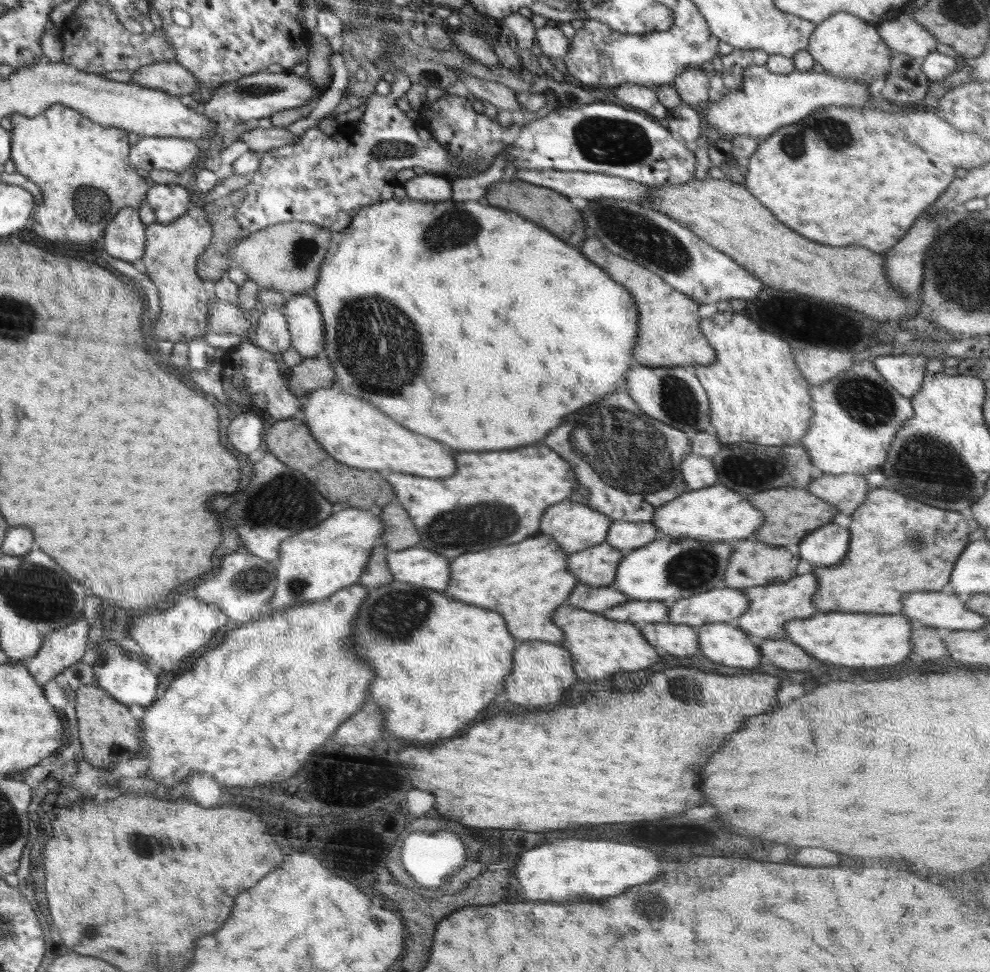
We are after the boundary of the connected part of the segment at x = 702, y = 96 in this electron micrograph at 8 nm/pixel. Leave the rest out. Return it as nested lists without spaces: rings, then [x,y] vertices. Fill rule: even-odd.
[[[693,66],[682,71],[672,83],[683,103],[692,107],[701,107],[711,100],[713,93],[709,85],[709,78],[704,71]]]

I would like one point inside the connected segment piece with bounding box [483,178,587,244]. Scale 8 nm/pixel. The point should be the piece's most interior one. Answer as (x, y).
(546, 207)

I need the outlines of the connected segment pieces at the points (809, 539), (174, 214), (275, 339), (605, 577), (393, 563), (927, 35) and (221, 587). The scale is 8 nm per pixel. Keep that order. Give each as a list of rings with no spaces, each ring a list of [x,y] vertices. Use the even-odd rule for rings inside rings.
[[[828,522],[809,533],[799,544],[802,560],[813,568],[840,564],[848,552],[850,531],[835,522]]]
[[[184,182],[155,184],[148,189],[148,205],[155,211],[156,222],[169,223],[189,214],[194,194]]]
[[[276,307],[261,309],[252,342],[274,354],[283,353],[290,348],[288,321],[282,309]]]
[[[604,541],[567,558],[568,569],[578,582],[608,587],[616,579],[616,570],[625,554]]]
[[[420,544],[386,556],[394,580],[443,591],[450,582],[449,558]]]
[[[908,12],[876,26],[876,31],[894,54],[908,54],[914,58],[923,59],[936,51],[939,43],[938,39],[934,38],[926,27],[919,25],[912,13]]]
[[[244,549],[238,550],[236,554],[224,556],[220,570],[212,578],[202,582],[194,594],[204,603],[216,604],[225,615],[236,621],[236,625],[251,623],[262,616],[270,598],[274,596],[274,590],[277,588],[276,568],[275,561],[253,556]]]

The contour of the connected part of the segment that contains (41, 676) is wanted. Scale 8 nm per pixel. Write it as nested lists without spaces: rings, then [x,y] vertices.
[[[79,618],[78,622],[50,633],[39,652],[26,660],[27,669],[40,686],[46,686],[48,681],[62,673],[68,665],[87,658],[88,632],[90,624],[85,618]]]

